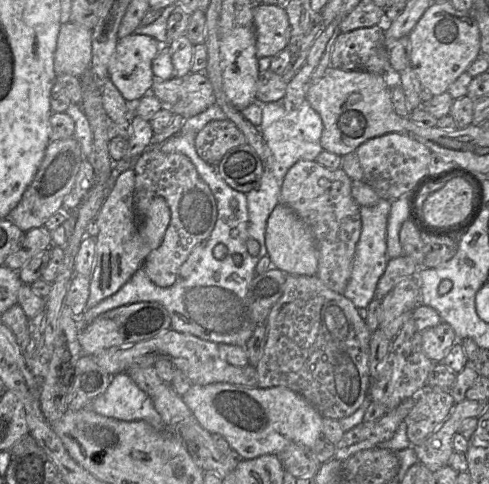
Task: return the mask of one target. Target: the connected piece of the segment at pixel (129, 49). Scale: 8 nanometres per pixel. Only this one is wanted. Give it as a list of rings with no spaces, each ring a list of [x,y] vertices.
[[[132,33],[118,41],[108,66],[109,78],[133,106],[150,93],[155,79],[152,61],[161,44],[153,37]]]

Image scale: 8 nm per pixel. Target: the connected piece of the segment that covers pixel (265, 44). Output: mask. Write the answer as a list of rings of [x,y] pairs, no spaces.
[[[258,4],[253,8],[256,56],[272,58],[288,47],[290,25],[283,6]]]

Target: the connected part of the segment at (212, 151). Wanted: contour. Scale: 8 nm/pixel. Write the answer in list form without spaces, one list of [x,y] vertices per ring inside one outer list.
[[[228,119],[210,121],[195,138],[198,156],[215,167],[227,152],[246,143],[242,131]]]

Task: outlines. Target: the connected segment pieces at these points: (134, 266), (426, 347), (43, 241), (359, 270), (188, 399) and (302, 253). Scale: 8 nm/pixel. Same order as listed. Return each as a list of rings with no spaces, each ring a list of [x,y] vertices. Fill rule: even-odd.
[[[127,169],[116,179],[95,218],[99,233],[95,237],[95,265],[90,276],[87,309],[116,293],[142,267],[149,253],[161,245],[169,226],[170,210],[162,198],[150,201],[149,208],[143,215],[144,221],[140,222],[133,205],[134,188],[135,172]]]
[[[441,322],[422,332],[422,350],[434,363],[441,363],[458,337],[451,325]]]
[[[45,226],[32,228],[24,232],[16,250],[7,256],[4,265],[18,272],[31,258],[52,245],[51,231]]]
[[[380,198],[372,206],[360,207],[361,233],[356,244],[352,271],[343,295],[357,308],[367,308],[373,298],[377,283],[383,275],[388,262],[386,231],[391,200]]]
[[[192,384],[181,398],[204,429],[221,434],[243,459],[279,455],[294,443],[311,449],[322,437],[323,416],[304,397],[286,387]]]
[[[278,203],[267,220],[265,244],[272,266],[286,275],[314,276],[317,273],[318,257],[309,226],[289,206]]]

